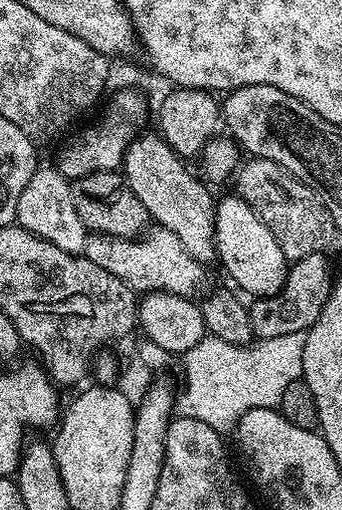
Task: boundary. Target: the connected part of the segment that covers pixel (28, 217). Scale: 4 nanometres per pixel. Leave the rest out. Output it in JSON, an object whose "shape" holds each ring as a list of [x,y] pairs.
{"shape":[[[39,165],[28,177],[28,185],[24,185],[24,193],[20,193],[20,201],[16,205],[17,226],[28,233],[56,245],[56,249],[64,249],[77,255],[86,250],[87,229],[84,221],[80,221],[80,213],[76,213],[76,205],[72,205],[72,183],[58,172],[57,166]]]}

